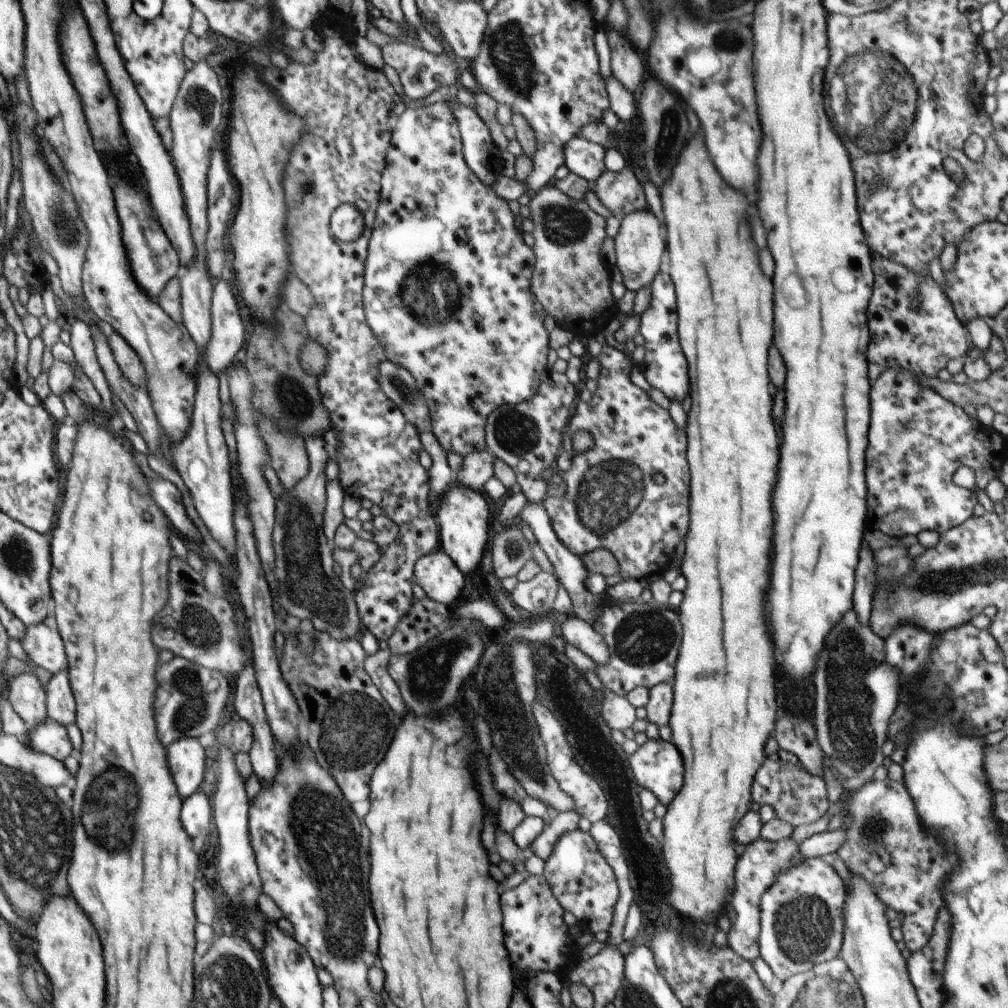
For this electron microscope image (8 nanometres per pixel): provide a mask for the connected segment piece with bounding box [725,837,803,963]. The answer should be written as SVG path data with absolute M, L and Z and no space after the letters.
M761 837L748 845L746 852L740 856L736 866L736 892L732 896L732 908L736 911L736 920L732 925L726 925L728 946L741 958L753 963L760 958L758 936L760 936L760 898L762 894L776 882L780 872L788 872L790 868L802 864L800 848L791 837L769 842Z

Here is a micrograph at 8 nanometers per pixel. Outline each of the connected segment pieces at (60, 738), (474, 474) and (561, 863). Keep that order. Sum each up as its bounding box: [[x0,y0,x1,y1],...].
[[24,719,74,762],[455,449,495,493],[543,829,619,935]]

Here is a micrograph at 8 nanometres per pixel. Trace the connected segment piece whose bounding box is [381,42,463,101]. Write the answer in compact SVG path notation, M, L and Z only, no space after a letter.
M388 42L381 48L382 58L399 74L405 96L412 101L422 100L434 90L441 86L451 86L454 88L456 78L459 77L463 66L448 58L446 53L435 55L423 48L406 44L406 42Z

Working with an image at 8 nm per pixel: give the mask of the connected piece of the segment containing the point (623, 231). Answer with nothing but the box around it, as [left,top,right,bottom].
[613,209,667,293]

